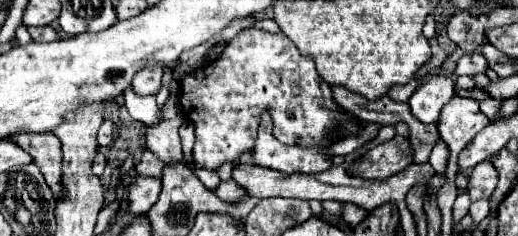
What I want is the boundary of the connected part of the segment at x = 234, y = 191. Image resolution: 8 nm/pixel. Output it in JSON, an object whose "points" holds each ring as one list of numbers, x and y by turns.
{"points":[[229,180,229,182,221,182,219,184,217,196,219,198,227,198,229,202,239,202,239,200,245,200,249,194,245,194,245,190,241,190,241,186,237,186,237,182]]}

